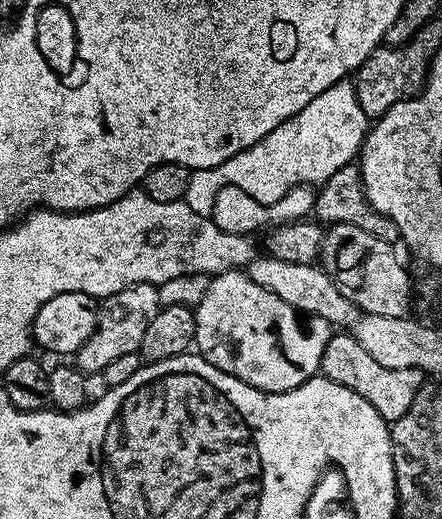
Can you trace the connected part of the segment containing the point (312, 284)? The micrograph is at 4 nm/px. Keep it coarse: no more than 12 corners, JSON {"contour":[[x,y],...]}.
{"contour":[[255,257],[244,274],[303,316],[350,325],[360,314],[331,272]]}

